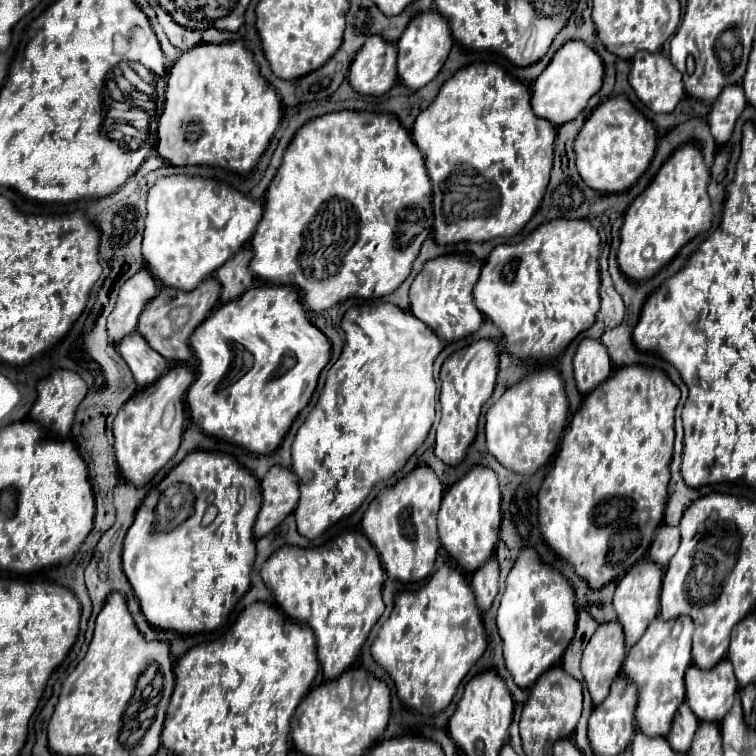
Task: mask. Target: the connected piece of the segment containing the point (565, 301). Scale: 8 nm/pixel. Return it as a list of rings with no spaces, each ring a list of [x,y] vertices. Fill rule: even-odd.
[[[558,217],[558,221],[542,223],[520,243],[498,245],[488,255],[474,287],[474,303],[504,333],[506,351],[510,355],[518,359],[560,355],[580,331],[594,325],[600,309],[598,255],[600,237],[590,221],[566,221],[562,217]]]

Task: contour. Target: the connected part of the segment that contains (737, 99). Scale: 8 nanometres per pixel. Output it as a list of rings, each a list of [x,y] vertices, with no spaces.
[[[728,85],[722,89],[718,99],[712,105],[708,115],[710,131],[716,143],[726,143],[734,131],[734,123],[746,107],[746,97],[742,93],[742,85]]]

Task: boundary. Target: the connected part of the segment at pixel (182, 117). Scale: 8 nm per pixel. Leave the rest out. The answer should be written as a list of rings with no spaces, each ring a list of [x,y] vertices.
[[[244,41],[194,45],[168,71],[156,151],[172,165],[210,165],[250,173],[266,151],[280,119],[280,97],[260,75],[260,67]]]

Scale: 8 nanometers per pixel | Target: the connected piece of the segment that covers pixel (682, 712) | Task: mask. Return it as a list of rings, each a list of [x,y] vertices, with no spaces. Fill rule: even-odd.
[[[684,701],[674,715],[674,721],[672,721],[670,733],[666,735],[666,741],[670,743],[670,747],[674,751],[686,753],[690,749],[690,743],[694,739],[696,729],[698,729],[698,719],[694,717],[694,713],[690,711],[690,707]]]

